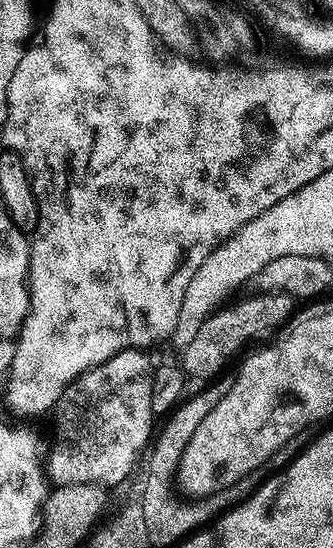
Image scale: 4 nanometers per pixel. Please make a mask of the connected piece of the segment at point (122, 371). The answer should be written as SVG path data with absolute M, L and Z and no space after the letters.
M125 348L108 362L80 374L60 394L52 409L54 445L48 448L48 476L55 485L111 486L129 478L156 428L152 410L155 365L146 356L145 351Z

